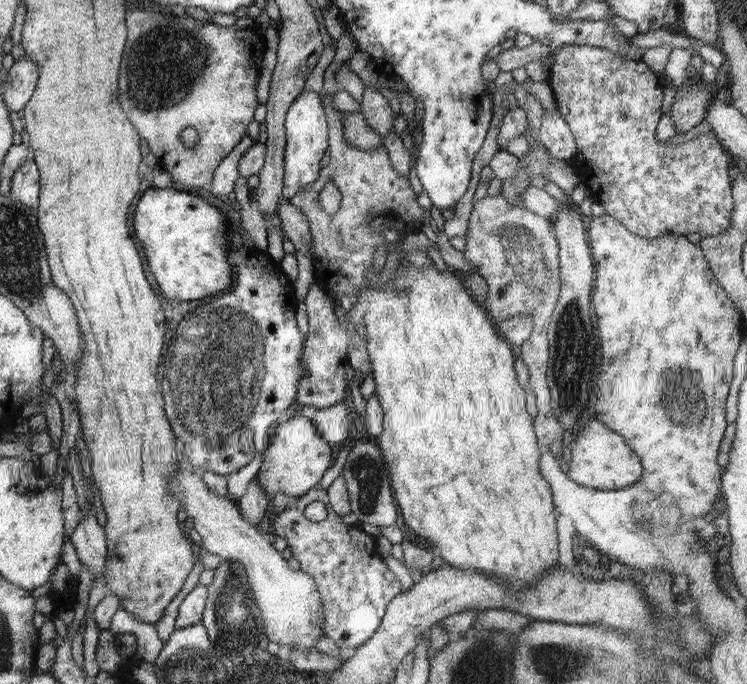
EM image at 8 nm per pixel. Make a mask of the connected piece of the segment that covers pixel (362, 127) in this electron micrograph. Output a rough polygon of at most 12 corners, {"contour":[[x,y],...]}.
{"contour":[[361,112],[344,113],[344,139],[360,150],[380,150],[383,140]]}

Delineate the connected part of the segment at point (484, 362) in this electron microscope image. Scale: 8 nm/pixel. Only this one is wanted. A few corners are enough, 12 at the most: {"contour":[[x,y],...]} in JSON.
{"contour":[[460,272],[368,290],[375,438],[438,562],[523,588],[556,514]]}

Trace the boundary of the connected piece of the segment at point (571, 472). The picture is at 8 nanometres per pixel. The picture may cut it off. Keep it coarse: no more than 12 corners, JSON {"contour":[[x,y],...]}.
{"contour":[[594,416],[574,434],[568,478],[620,490],[643,474],[623,435]]}

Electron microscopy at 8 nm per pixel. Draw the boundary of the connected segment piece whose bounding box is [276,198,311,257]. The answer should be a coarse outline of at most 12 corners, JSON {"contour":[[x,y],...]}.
{"contour":[[284,198],[276,213],[295,250],[311,257],[304,213]]}

